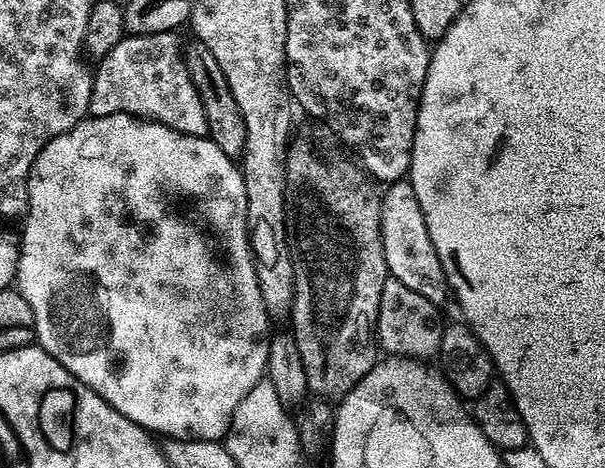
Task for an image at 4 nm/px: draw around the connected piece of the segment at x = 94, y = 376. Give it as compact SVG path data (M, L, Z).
M125 113L91 115L73 129L53 137L35 158L27 176L26 219L19 245L17 290L29 301L29 309L33 309L38 346L44 347L73 377L96 391L136 426L159 437L222 440L237 405L264 378L273 336L248 239L245 183L236 160L221 153L215 142L203 135L182 135L164 123L152 123Z

